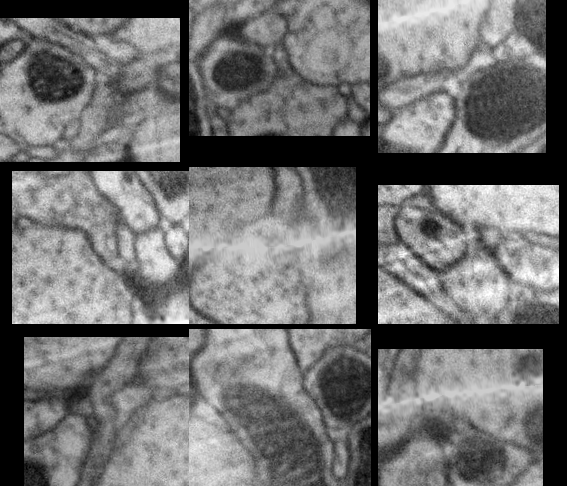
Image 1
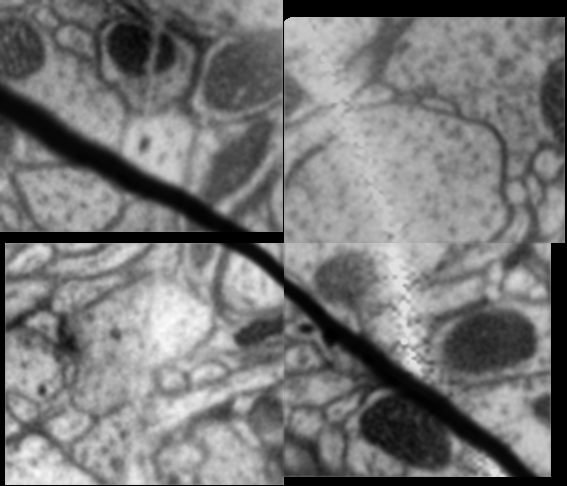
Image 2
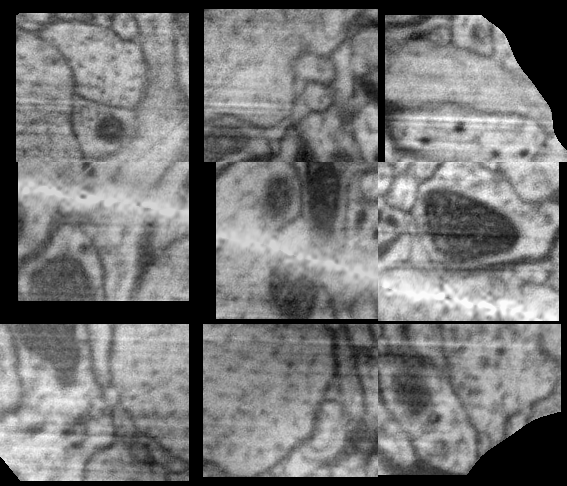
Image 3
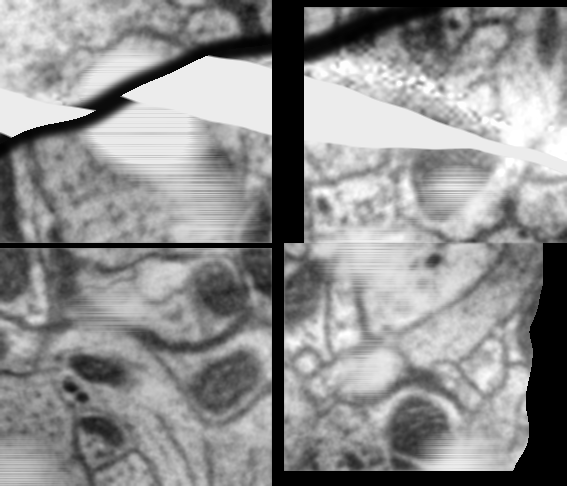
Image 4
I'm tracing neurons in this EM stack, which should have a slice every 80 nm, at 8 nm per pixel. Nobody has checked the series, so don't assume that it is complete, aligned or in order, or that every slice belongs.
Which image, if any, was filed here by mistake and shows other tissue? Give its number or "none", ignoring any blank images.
none

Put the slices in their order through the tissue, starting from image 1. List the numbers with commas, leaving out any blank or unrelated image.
1, 2, 3, 4

